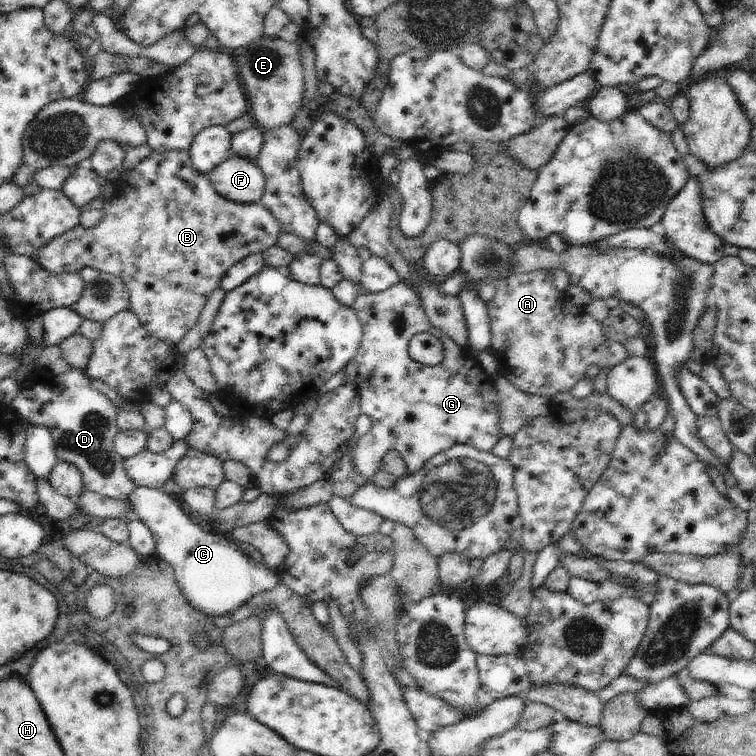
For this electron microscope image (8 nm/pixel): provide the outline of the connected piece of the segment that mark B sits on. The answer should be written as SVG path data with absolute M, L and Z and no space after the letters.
M152 151L135 168L120 173L114 183L116 184L115 193L104 208L105 213L102 220L96 226L84 228L78 224L69 231L64 232L64 234L50 239L47 245L35 252L35 255L27 257L38 263L44 270L54 274L78 273L80 269L90 267L98 269L101 273L119 276L130 291L129 309L136 314L138 320L148 332L156 335L158 339L170 346L177 345L196 324L208 297L219 286L220 279L228 272L228 269L247 256L263 253L267 248L275 244L278 235L283 232L278 218L269 209L260 206L258 203L242 204L227 201L223 196L220 196L214 186L212 186L212 181L208 178L208 175L198 172L192 166L189 151L164 151L162 153Z

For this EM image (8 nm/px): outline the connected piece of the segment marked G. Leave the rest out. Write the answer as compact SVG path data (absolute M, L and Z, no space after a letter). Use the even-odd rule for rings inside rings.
M400 281L398 284L392 285L390 288L387 288L385 291L380 291L377 293L368 293L365 292L358 296L354 301L354 304L351 306L351 309L356 313L356 316L359 318L363 328L363 337L356 350L353 359L357 362L359 366L358 376L356 376L355 381L357 382L357 387L359 388L359 393L361 396L361 414L366 414L371 422L371 429L363 434L358 436L353 444L351 449L351 455L353 462L356 466L355 472L361 472L362 474L367 475L370 479L373 476L380 472L381 462L387 452L390 452L392 449L396 449L405 460L407 464L407 472L415 473L420 470L420 467L423 464L426 464L435 454L445 451L454 445L465 444L472 445L474 448L480 449L481 451L491 452L492 448L496 446L496 442L504 436L499 425L499 396L496 387L494 386L494 377L490 375L481 365L481 362L475 357L475 355L469 350L469 348L462 348L460 345L457 345L447 334L444 334L441 330L438 330L435 326L432 326L432 323L427 319L425 308L423 307L422 299L419 294L410 287L410 284ZM418 333L430 333L435 337L438 337L445 346L445 357L440 364L436 366L428 366L425 364L420 364L415 360L412 360L409 355L409 342L410 339Z

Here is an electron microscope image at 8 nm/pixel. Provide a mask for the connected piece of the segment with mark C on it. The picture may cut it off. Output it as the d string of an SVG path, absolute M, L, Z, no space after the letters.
M136 487L132 494L126 498L131 507L133 519L144 523L152 533L157 542L155 552L161 559L170 563L174 571L174 578L184 593L186 600L200 612L211 617L221 617L236 612L248 600L254 598L264 591L271 591L276 588L281 577L279 572L271 571L262 562L255 561L239 542L232 540L229 535L214 532L206 529L189 518L182 510L179 499L150 487Z

